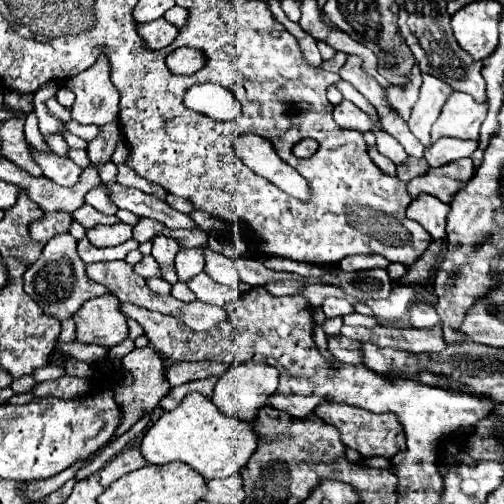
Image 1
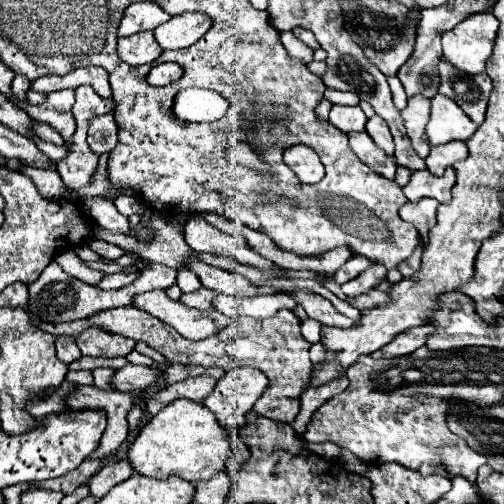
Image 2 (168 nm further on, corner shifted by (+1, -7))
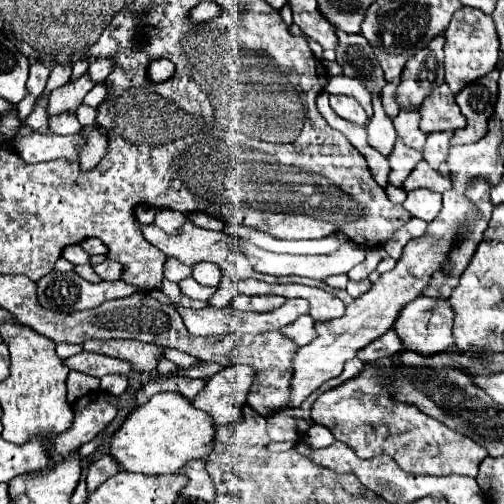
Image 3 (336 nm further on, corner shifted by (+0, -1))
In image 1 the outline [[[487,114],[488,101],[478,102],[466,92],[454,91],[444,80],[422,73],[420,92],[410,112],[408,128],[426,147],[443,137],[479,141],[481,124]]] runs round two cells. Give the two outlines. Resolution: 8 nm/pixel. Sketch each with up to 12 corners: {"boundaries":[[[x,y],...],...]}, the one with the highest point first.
{"boundaries":[[[422,73],[408,128],[430,147],[433,123],[454,88]],[[453,91],[433,123],[439,138],[479,141],[488,101]]]}

